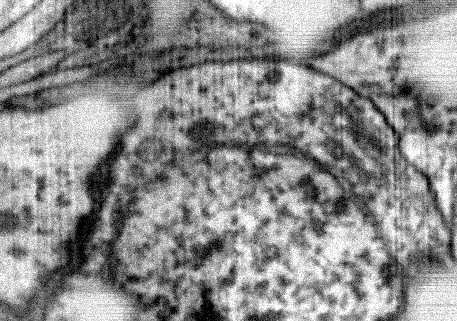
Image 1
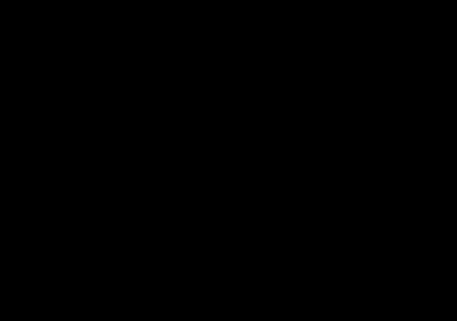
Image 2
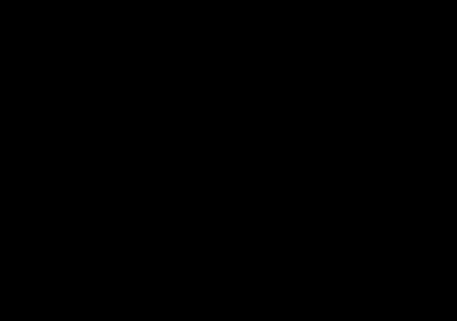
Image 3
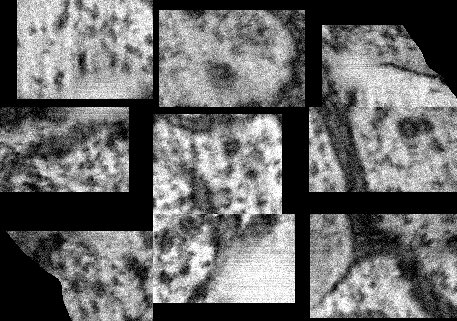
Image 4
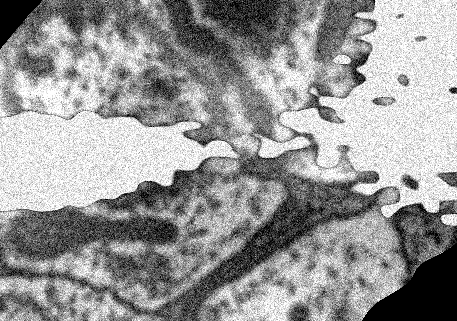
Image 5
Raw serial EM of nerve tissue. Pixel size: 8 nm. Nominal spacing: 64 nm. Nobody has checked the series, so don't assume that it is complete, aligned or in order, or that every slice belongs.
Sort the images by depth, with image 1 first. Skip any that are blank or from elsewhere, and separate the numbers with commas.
1, 4, 5

